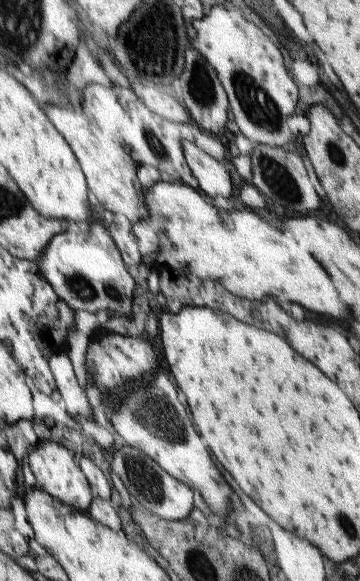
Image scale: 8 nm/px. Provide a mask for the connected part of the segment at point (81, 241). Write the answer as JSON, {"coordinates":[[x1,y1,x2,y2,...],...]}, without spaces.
{"coordinates":[[92,219,89,225,89,235,78,235,71,229,55,235,43,255,37,259,37,271,52,284,57,295,63,298,73,311,97,313,101,307,105,307,108,315,123,313,130,317,135,281,121,261,122,253,119,253,116,242,107,231,107,224,103,225,101,221]]}

